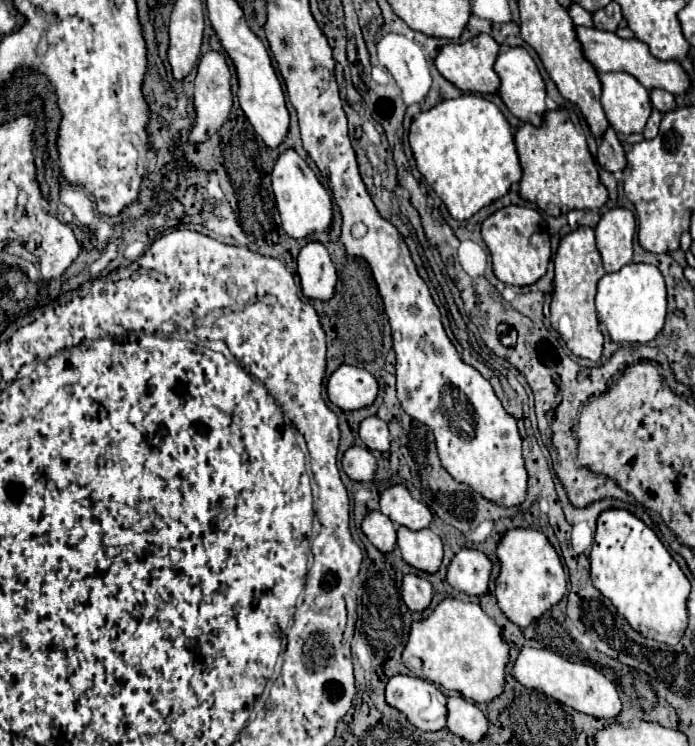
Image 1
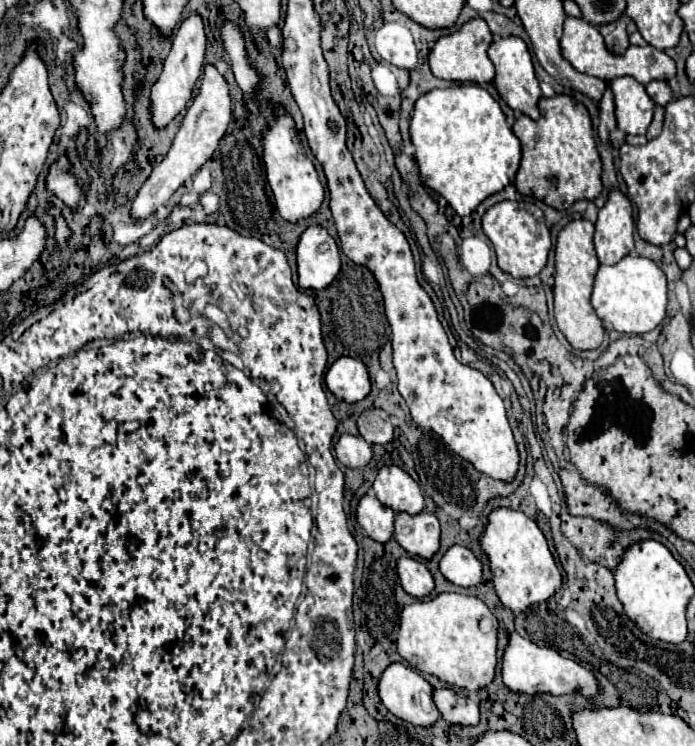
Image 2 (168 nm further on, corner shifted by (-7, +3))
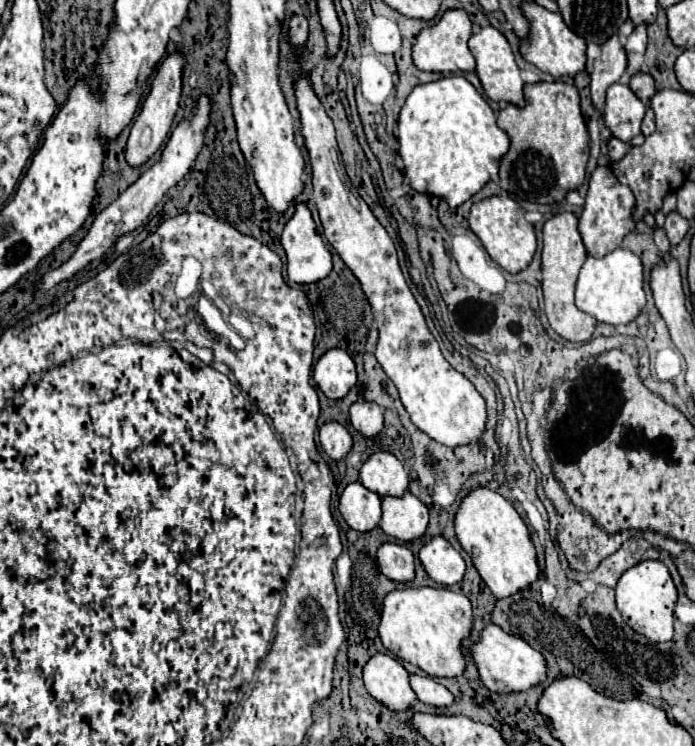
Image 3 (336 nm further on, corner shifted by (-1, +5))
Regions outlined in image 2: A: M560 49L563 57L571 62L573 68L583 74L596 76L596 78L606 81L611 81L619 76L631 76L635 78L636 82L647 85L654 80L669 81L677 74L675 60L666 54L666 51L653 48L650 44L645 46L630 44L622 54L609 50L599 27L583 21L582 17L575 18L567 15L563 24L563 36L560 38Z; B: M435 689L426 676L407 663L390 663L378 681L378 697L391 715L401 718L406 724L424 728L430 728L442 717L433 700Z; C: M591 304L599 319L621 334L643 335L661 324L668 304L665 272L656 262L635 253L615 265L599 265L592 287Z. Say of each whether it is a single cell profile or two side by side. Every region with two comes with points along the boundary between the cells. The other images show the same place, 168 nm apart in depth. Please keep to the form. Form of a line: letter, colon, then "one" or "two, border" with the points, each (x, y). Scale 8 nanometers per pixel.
A: one
B: one
C: one

